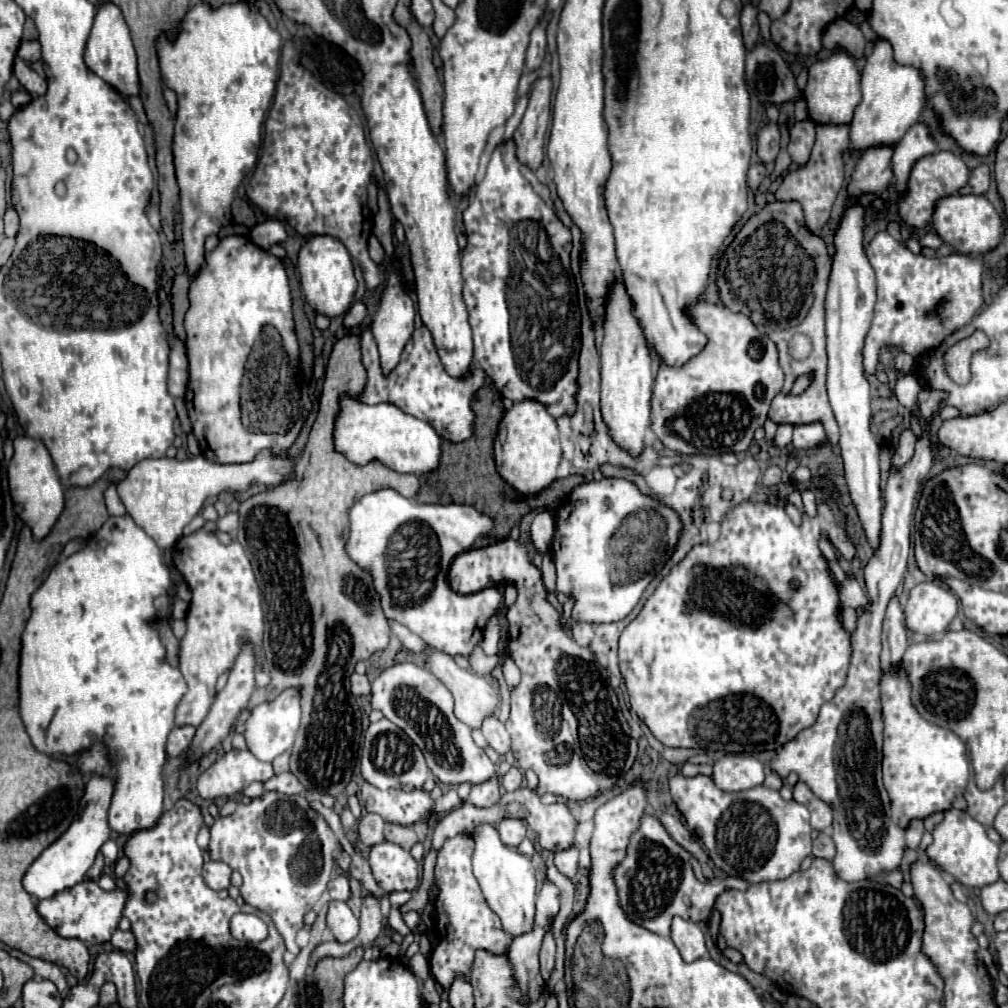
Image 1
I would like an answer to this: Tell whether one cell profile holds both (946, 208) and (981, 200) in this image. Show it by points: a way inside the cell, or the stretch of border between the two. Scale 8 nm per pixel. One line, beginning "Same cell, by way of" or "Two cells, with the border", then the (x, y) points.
Same cell, by way of (951, 210), (955, 216), (977, 216)

